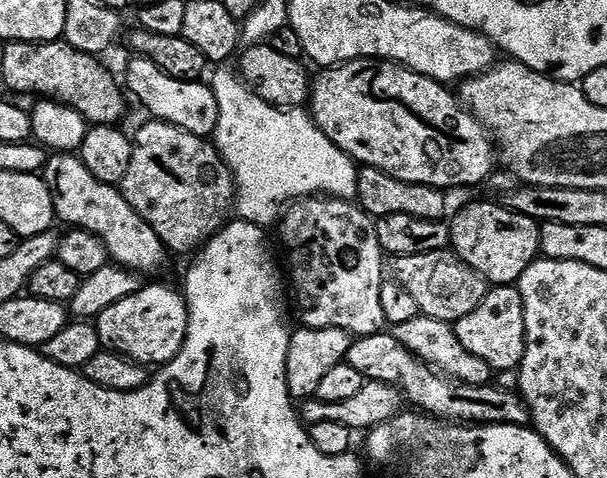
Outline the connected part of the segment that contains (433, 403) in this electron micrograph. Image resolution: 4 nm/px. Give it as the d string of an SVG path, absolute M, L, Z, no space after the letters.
M382 331L375 335L358 337L353 340L349 348L347 364L355 367L359 375L363 375L366 381L378 381L384 385L395 385L402 391L407 391L407 401L410 406L416 407L422 414L437 418L438 421L448 421L458 425L524 425L530 424L529 409L520 392L509 389L496 389L496 384L488 385L462 385L432 369L424 361L420 361L415 354L407 351L399 339L395 339L392 332Z

